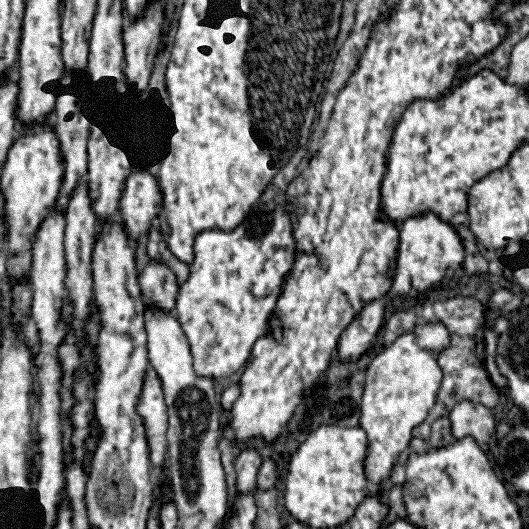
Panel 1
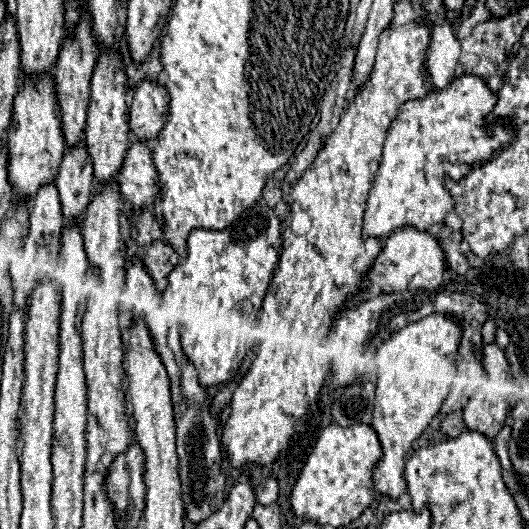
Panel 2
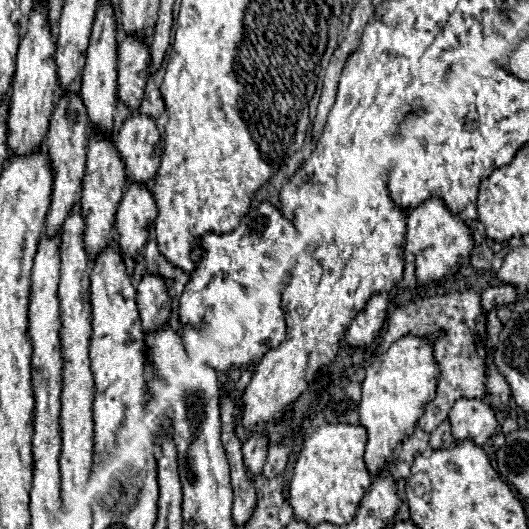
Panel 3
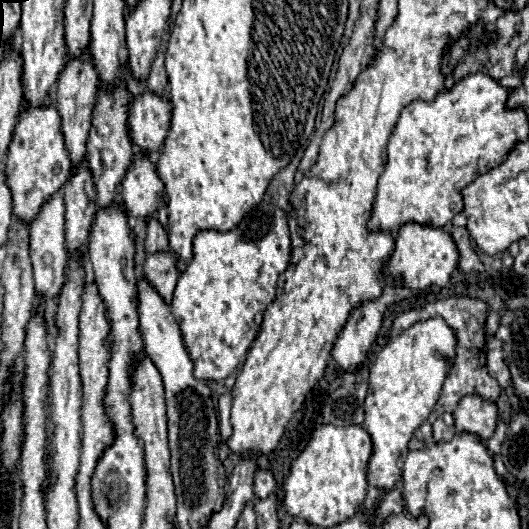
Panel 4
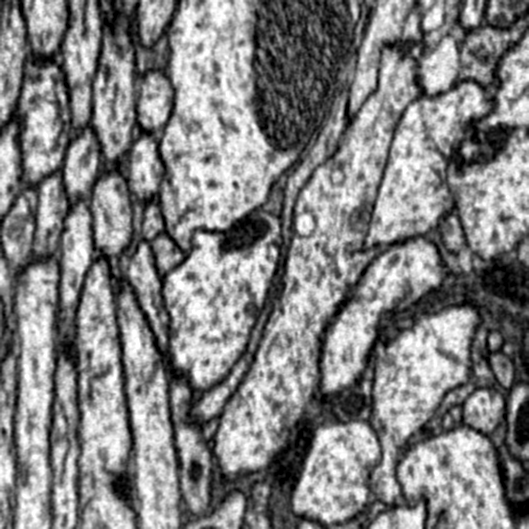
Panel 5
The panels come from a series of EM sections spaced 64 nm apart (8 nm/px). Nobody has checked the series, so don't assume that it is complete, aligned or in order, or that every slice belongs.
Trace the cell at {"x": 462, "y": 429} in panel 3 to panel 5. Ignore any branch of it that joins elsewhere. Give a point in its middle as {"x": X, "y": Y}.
{"x": 485, "y": 409}

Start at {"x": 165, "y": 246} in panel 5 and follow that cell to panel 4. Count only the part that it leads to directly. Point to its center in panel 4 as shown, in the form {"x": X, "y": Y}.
{"x": 160, "y": 270}

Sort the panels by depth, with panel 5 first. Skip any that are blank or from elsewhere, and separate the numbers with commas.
5, 2, 4, 1, 3

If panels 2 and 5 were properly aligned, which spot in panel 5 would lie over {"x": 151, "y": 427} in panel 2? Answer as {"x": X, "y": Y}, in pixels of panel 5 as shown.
{"x": 146, "y": 426}

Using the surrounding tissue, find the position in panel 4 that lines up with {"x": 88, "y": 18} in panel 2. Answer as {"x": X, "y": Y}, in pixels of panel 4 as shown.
{"x": 93, "y": 19}

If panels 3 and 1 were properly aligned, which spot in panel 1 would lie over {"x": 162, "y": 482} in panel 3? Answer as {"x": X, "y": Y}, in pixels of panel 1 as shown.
{"x": 158, "y": 486}

